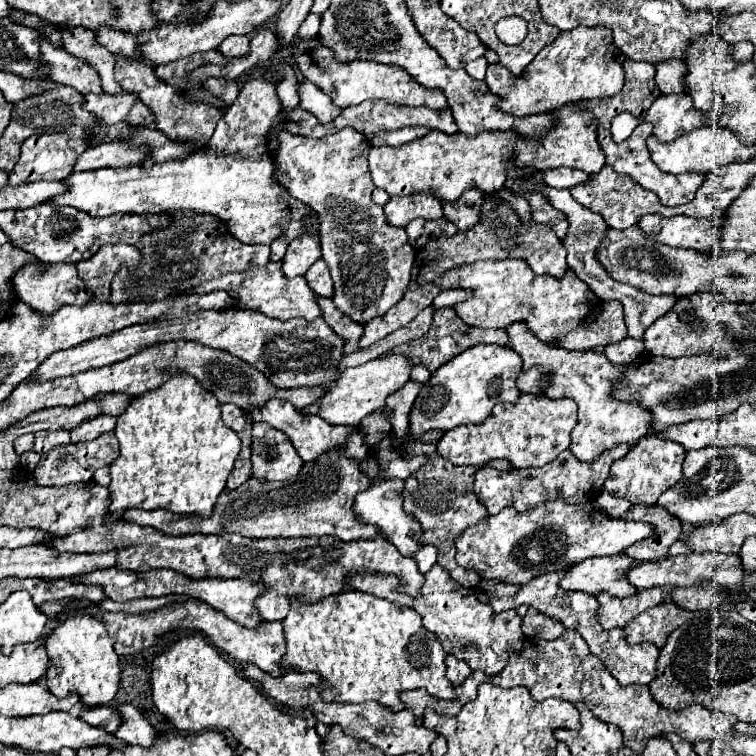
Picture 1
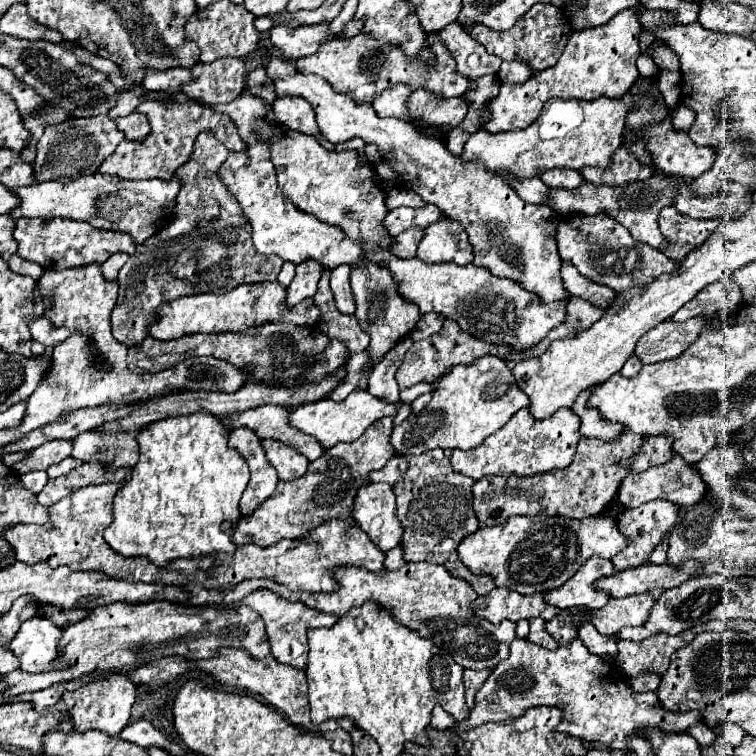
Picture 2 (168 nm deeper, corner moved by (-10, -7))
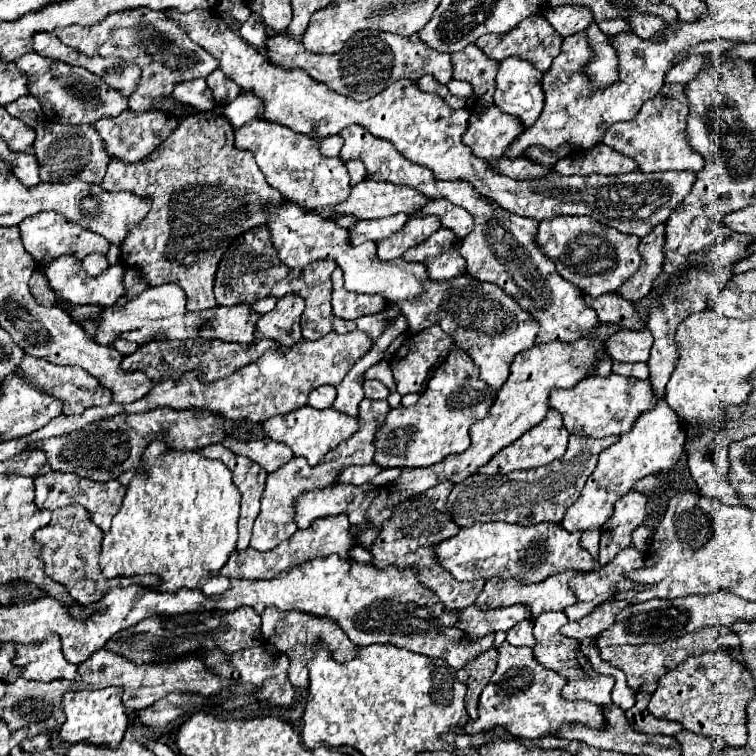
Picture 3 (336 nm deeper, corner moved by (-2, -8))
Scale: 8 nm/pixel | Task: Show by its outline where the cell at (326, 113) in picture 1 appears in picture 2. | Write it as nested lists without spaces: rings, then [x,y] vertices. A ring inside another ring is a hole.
[[[272,59],[266,71],[276,83],[278,97],[298,95],[314,107],[324,139],[334,145],[352,137],[360,137],[364,143],[374,143],[382,161],[392,163],[392,169],[398,171],[402,187],[416,191],[426,203],[444,211],[446,217],[460,221],[474,249],[472,263],[476,267],[486,267],[496,277],[520,283],[522,289],[536,293],[542,303],[570,299],[560,277],[562,265],[554,239],[558,215],[550,211],[550,207],[522,201],[498,175],[490,175],[490,171],[478,167],[478,163],[462,163],[462,159],[452,155],[440,139],[420,135],[412,125],[400,119],[378,117],[372,105],[354,103],[350,97],[336,93],[322,77],[302,75],[290,61]]]

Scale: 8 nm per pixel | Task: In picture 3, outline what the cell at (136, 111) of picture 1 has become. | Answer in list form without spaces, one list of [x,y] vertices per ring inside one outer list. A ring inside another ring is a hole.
[[[124,112],[118,118],[112,120],[98,120],[98,124],[94,124],[94,128],[98,130],[98,134],[102,136],[102,140],[108,146],[110,156],[118,156],[124,162],[134,162],[134,160],[142,160],[146,158],[168,134],[170,128],[174,126],[174,116],[166,114],[166,112]]]

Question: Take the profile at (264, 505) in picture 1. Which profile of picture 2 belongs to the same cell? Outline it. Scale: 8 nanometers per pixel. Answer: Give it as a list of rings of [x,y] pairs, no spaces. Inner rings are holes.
[[[384,417],[382,421],[376,421],[360,439],[352,443],[338,443],[336,447],[324,451],[320,459],[308,463],[304,477],[296,481],[278,481],[274,495],[264,501],[260,509],[256,509],[250,517],[242,517],[238,521],[238,527],[232,531],[234,543],[256,543],[260,547],[266,547],[278,543],[280,539],[304,537],[314,527],[326,523],[332,517],[352,521],[350,513],[358,487],[368,483],[370,471],[382,469],[394,455],[390,445],[392,419],[394,417]]]

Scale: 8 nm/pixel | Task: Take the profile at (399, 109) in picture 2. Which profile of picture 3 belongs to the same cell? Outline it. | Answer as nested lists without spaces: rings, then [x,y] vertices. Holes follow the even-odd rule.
[[[168,10],[168,14],[178,20],[190,40],[202,46],[206,52],[220,60],[220,70],[234,80],[242,92],[252,90],[258,94],[264,104],[266,120],[274,120],[292,128],[294,132],[306,136],[334,136],[350,124],[362,124],[368,132],[378,138],[390,140],[400,154],[408,160],[422,164],[434,172],[440,180],[470,180],[482,196],[502,204],[512,214],[546,220],[562,214],[570,216],[590,216],[604,226],[612,226],[622,234],[634,234],[644,238],[652,232],[654,224],[665,223],[671,211],[680,204],[680,200],[690,192],[694,184],[692,172],[630,172],[618,176],[562,176],[558,172],[550,172],[538,180],[512,180],[502,174],[490,172],[486,162],[476,158],[470,148],[462,144],[462,132],[466,132],[466,124],[470,112],[450,110],[440,96],[420,92],[412,80],[396,80],[384,92],[364,100],[348,100],[324,84],[310,78],[304,70],[286,70],[282,66],[266,60],[254,46],[246,44],[232,28],[226,24],[218,24],[214,20],[214,12],[188,12],[182,14],[178,10]]]

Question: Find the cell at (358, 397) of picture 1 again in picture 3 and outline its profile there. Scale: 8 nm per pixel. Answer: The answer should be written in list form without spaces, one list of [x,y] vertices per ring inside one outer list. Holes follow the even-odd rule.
[[[304,406],[298,412],[292,412],[290,416],[274,416],[262,426],[272,440],[286,444],[294,452],[294,456],[304,456],[310,464],[318,464],[326,452],[330,452],[342,440],[348,440],[360,428],[358,416],[346,416],[344,412],[338,412],[334,408],[318,410],[310,406]]]

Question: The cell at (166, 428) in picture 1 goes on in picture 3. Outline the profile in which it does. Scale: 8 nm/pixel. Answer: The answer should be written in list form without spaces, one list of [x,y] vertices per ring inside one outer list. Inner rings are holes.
[[[162,434],[146,446],[140,470],[134,474],[126,496],[122,500],[120,512],[112,518],[110,530],[104,534],[100,566],[106,578],[114,576],[134,576],[134,574],[156,574],[160,576],[160,586],[154,590],[174,592],[178,588],[198,588],[206,596],[224,592],[228,580],[210,580],[210,572],[218,572],[236,550],[236,522],[240,514],[240,492],[232,482],[230,468],[220,460],[210,460],[200,454],[200,450],[176,450],[170,448]]]

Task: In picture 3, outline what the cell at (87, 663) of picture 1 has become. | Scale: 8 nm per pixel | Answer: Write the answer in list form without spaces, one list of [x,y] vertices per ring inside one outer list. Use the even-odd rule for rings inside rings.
[[[108,686],[102,690],[66,692],[62,698],[62,710],[66,714],[66,722],[62,724],[60,730],[62,740],[68,744],[74,744],[76,740],[86,740],[92,744],[118,746],[128,726],[128,714],[126,714],[126,706],[122,704],[122,694],[124,690],[116,686]]]

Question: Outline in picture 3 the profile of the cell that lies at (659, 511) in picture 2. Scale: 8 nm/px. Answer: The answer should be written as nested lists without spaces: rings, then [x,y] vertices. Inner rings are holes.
[[[628,492],[614,506],[614,514],[602,526],[600,536],[600,566],[606,566],[614,556],[626,550],[632,542],[632,532],[650,520],[648,498],[638,492]]]

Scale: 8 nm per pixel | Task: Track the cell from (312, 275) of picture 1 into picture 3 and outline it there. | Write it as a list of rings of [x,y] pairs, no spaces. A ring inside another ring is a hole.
[[[336,268],[332,272],[332,284],[334,284],[332,310],[334,310],[334,316],[338,316],[338,318],[356,320],[358,316],[380,312],[386,306],[386,300],[382,300],[382,296],[348,292],[344,288],[344,280],[342,280],[342,270],[340,268]]]

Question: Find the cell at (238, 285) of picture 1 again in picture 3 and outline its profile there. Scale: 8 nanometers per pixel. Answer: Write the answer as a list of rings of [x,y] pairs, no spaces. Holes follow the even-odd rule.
[[[162,284],[148,288],[138,298],[134,298],[130,304],[122,308],[106,308],[100,314],[100,322],[80,322],[86,332],[92,334],[92,338],[98,344],[110,346],[114,338],[126,338],[136,344],[144,344],[150,340],[188,340],[188,338],[218,338],[226,342],[240,342],[240,344],[252,344],[256,334],[256,322],[260,314],[252,310],[250,304],[234,304],[234,306],[214,306],[200,312],[190,312],[186,308],[186,294],[176,284]]]

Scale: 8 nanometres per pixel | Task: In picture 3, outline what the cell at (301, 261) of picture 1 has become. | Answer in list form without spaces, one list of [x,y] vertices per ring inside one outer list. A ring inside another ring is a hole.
[[[286,294],[286,296],[282,296],[276,302],[276,308],[270,310],[268,314],[264,314],[258,320],[258,336],[256,336],[256,340],[260,340],[260,338],[272,338],[272,340],[278,340],[282,346],[296,344],[302,338],[302,334],[300,334],[300,316],[302,316],[302,312],[304,312],[304,300],[302,300],[302,296],[298,296],[298,294]]]

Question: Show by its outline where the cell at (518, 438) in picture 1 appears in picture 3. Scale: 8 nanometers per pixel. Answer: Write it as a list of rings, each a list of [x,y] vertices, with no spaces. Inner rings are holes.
[[[550,408],[546,418],[538,426],[534,426],[530,432],[526,432],[524,436],[520,436],[518,440],[514,440],[512,444],[502,448],[488,464],[478,468],[476,474],[492,476],[492,474],[508,474],[508,472],[514,472],[514,470],[530,470],[530,468],[538,468],[538,466],[546,466],[546,464],[564,456],[568,438],[570,438],[570,432],[566,432],[560,412]]]

